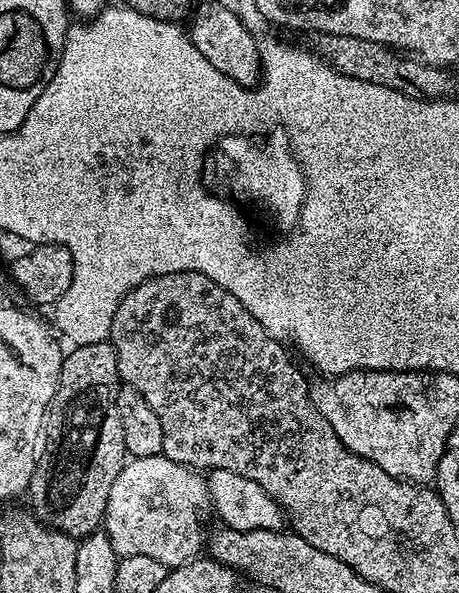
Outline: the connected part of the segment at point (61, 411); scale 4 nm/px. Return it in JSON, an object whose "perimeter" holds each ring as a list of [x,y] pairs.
{"perimeter":[[[111,340],[102,343],[75,346],[60,364],[58,387],[54,399],[48,405],[48,416],[44,422],[42,448],[38,453],[36,470],[28,484],[26,501],[38,520],[65,533],[73,539],[83,539],[97,532],[105,524],[107,500],[110,487],[122,471],[128,448],[126,435],[122,435],[122,419],[118,415],[118,395],[122,388],[118,359]]]}

